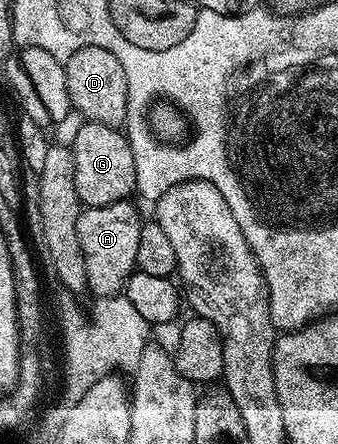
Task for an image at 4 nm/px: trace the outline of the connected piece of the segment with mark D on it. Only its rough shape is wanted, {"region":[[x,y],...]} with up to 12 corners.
{"region":[[80,46],[64,62],[81,119],[117,128],[130,114],[114,52]]}

